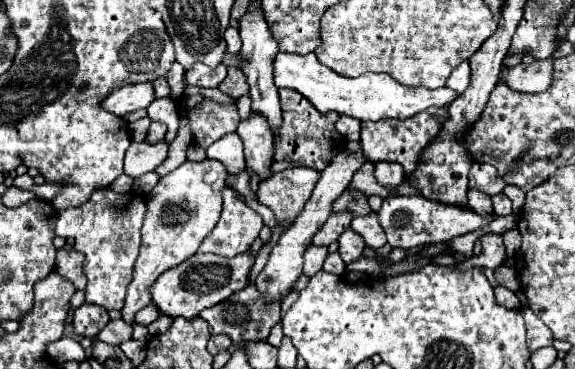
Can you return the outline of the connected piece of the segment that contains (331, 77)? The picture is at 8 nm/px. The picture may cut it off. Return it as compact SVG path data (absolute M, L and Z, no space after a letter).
M279 51L277 57L273 59L273 75L275 75L277 87L295 89L305 99L309 99L311 105L319 109L319 113L337 111L339 115L349 115L359 121L409 119L429 107L447 107L457 97L457 93L453 93L453 89L449 87L423 89L423 87L399 85L387 73L365 73L357 79L341 77L335 71L329 71L325 65L321 65L315 53L291 55L291 53Z

